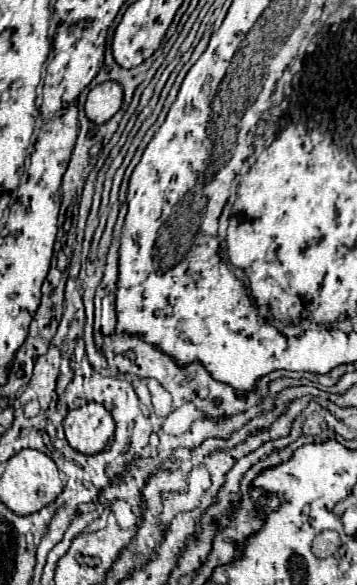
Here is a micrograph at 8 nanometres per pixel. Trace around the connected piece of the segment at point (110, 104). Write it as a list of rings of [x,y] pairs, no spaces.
[[[104,81],[102,85],[96,85],[94,89],[90,89],[84,111],[92,123],[102,125],[120,107],[122,107],[122,85],[118,81]]]

